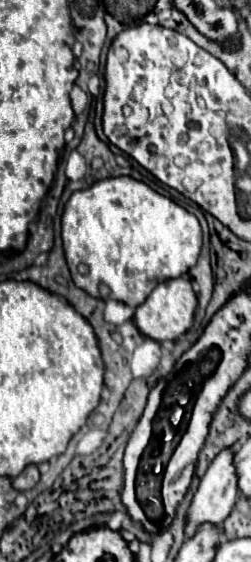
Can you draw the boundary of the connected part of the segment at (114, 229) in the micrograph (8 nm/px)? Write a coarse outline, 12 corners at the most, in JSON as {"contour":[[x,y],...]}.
{"contour":[[131,176],[73,192],[75,286],[143,304],[187,274],[199,220]]}

